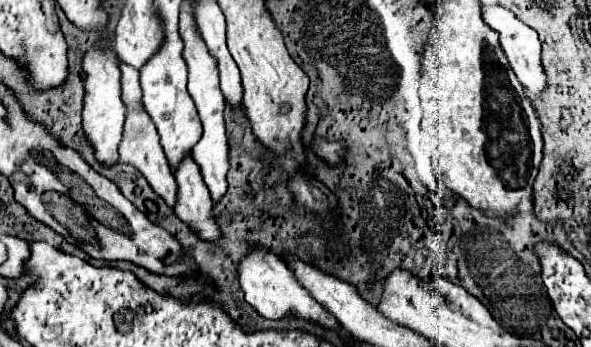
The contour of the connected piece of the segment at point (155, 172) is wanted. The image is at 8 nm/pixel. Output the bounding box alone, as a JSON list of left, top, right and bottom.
[119,63,177,209]

